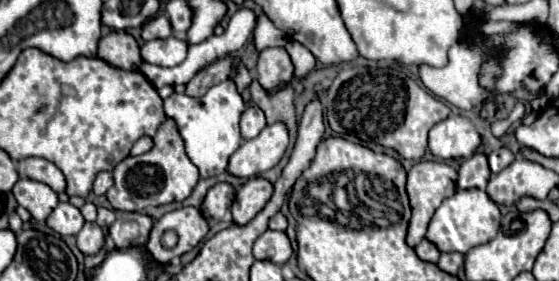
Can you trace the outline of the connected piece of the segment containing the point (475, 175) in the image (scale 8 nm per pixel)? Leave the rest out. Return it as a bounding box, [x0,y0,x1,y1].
[458,152,490,190]

